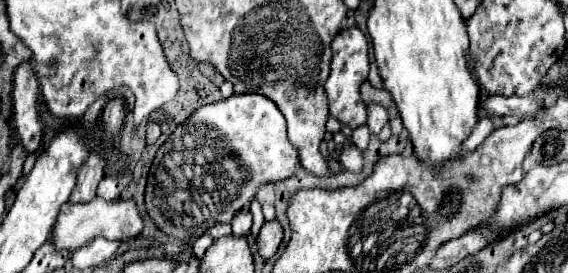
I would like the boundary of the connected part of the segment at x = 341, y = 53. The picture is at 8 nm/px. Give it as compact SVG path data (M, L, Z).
M346 28L336 34L332 40L332 62L330 62L330 76L324 82L324 92L328 96L330 116L338 118L342 124L350 128L358 128L366 124L366 104L360 96L360 86L366 82L368 76L368 40L356 28Z

